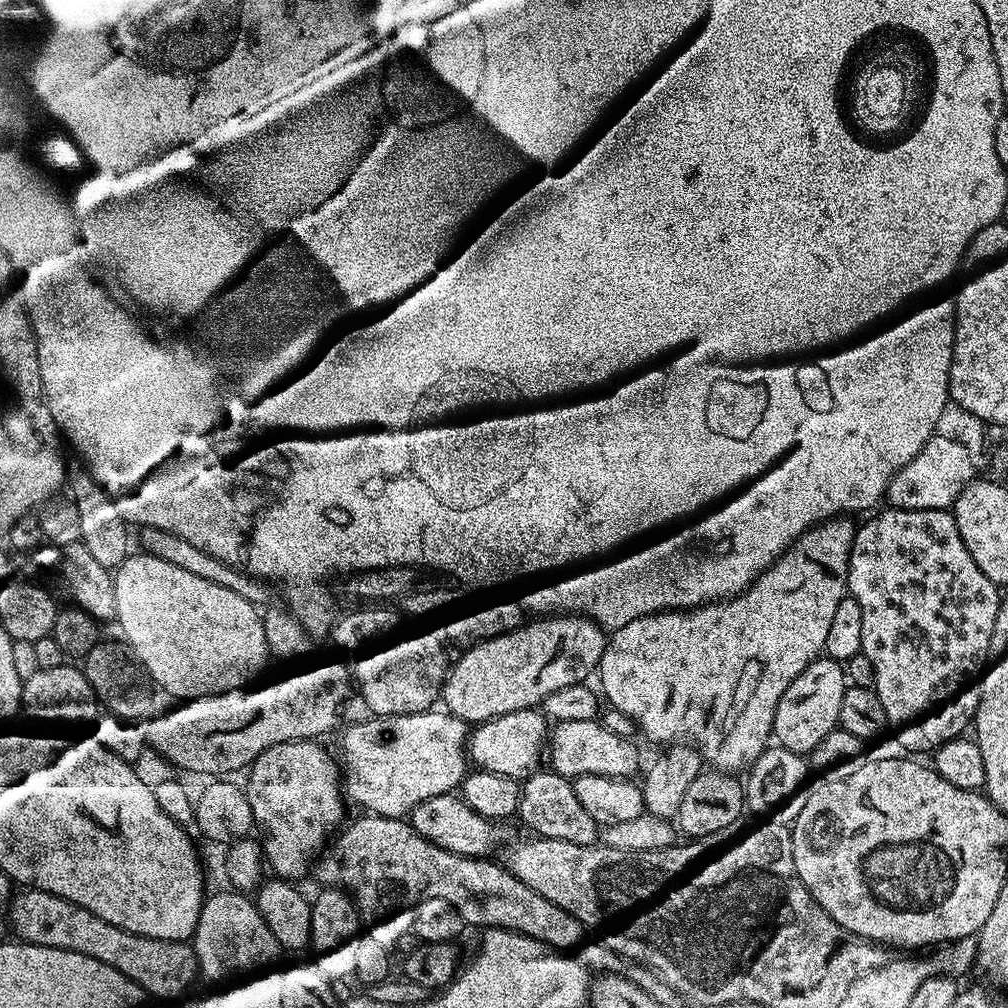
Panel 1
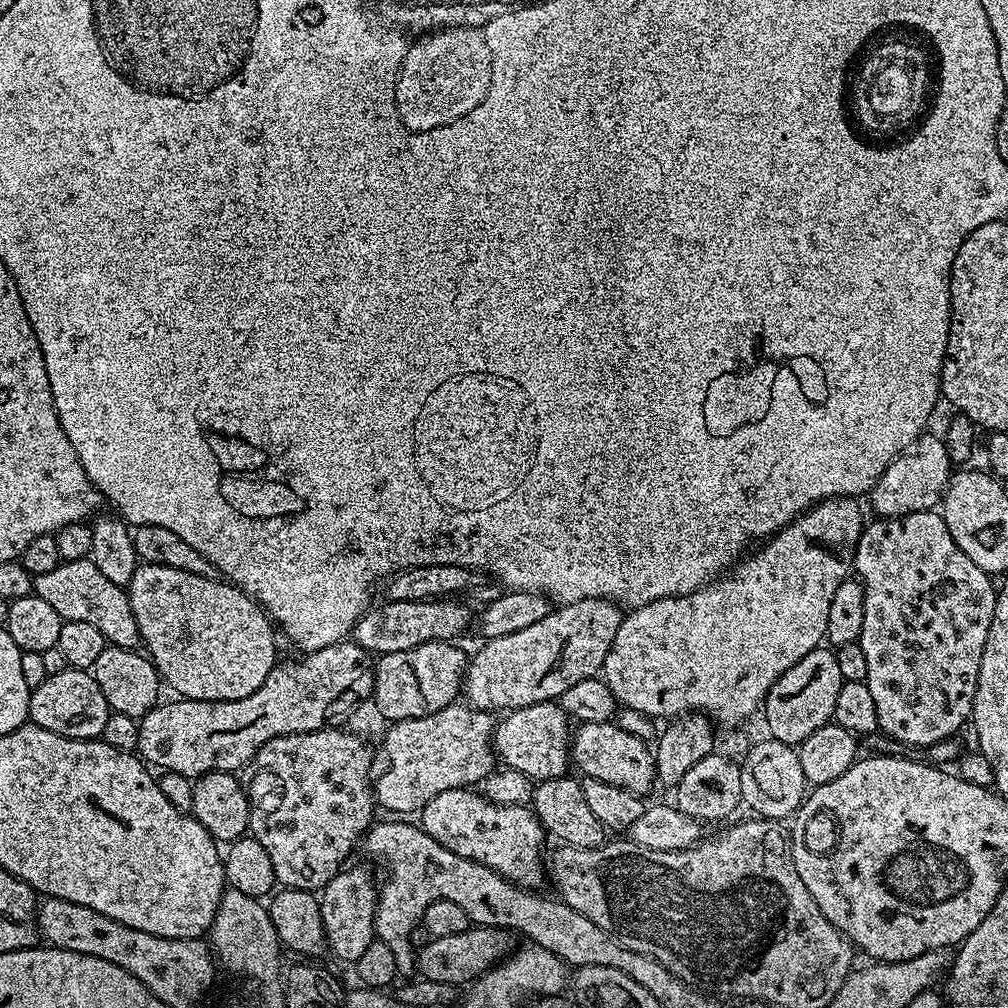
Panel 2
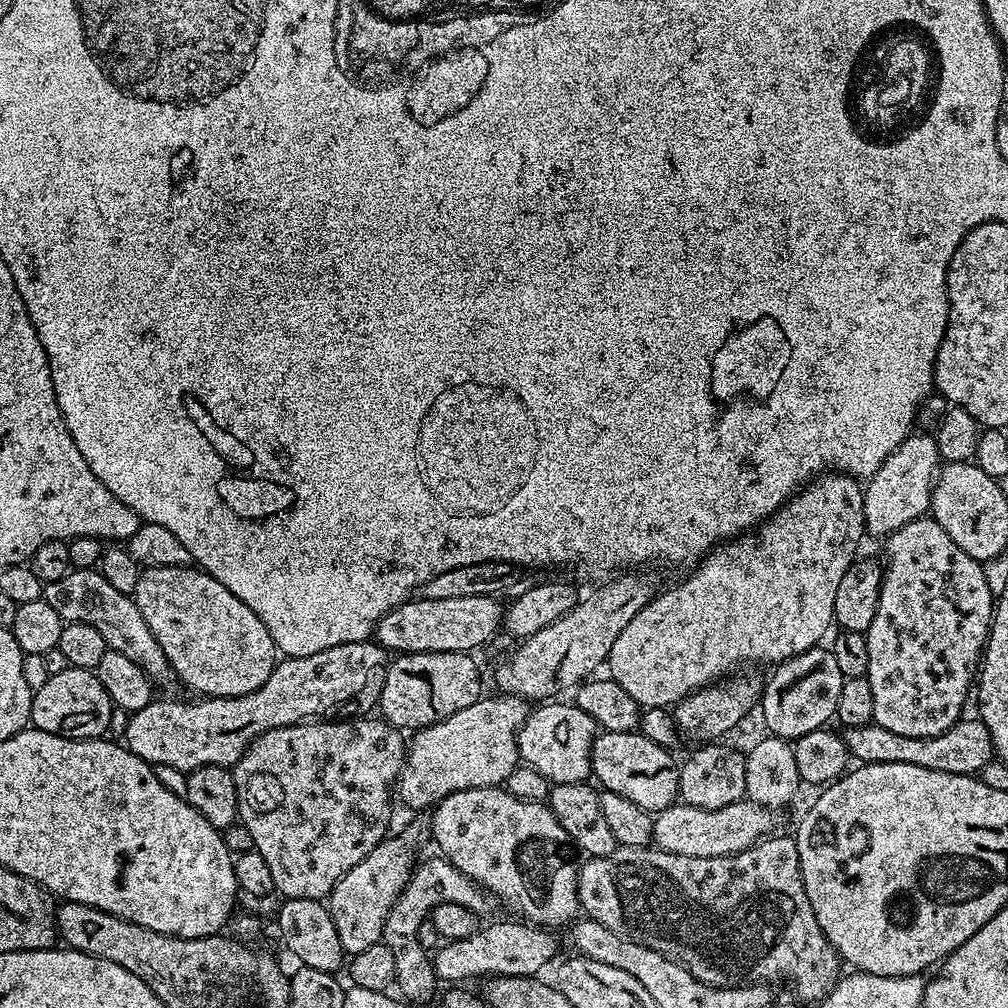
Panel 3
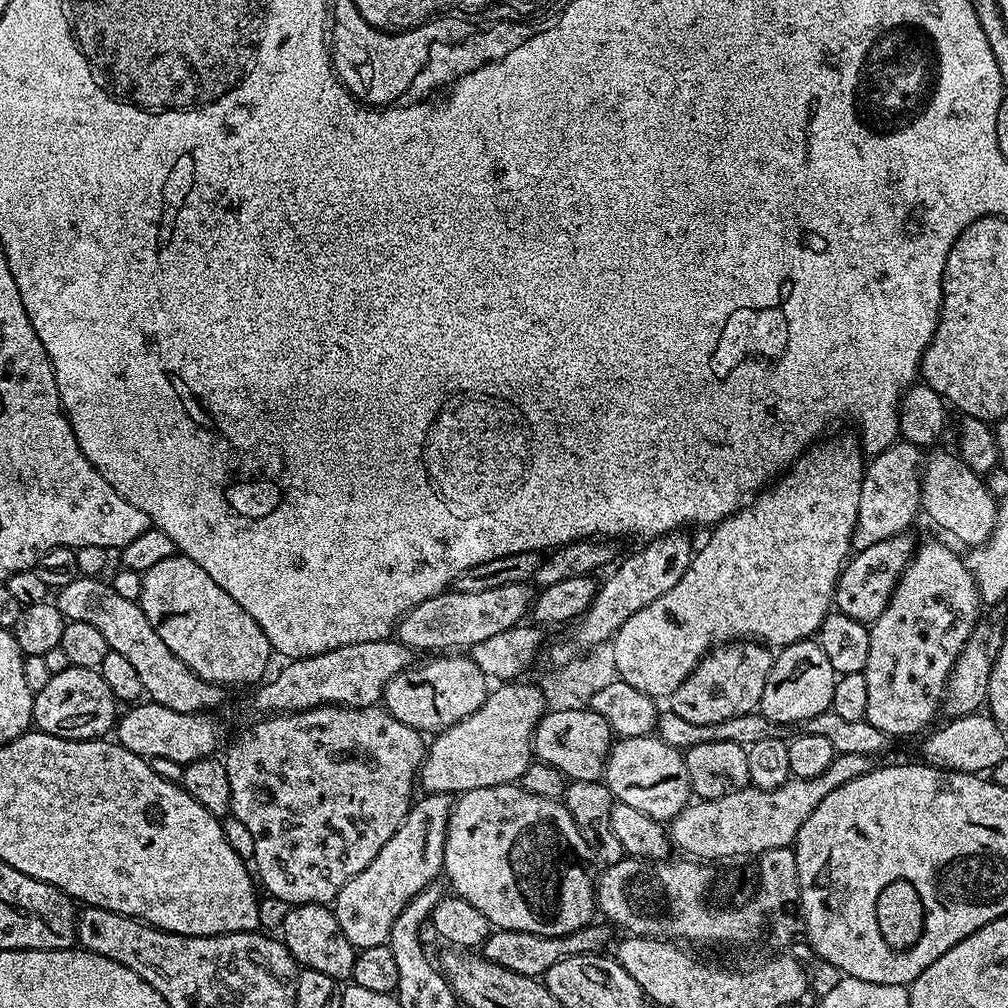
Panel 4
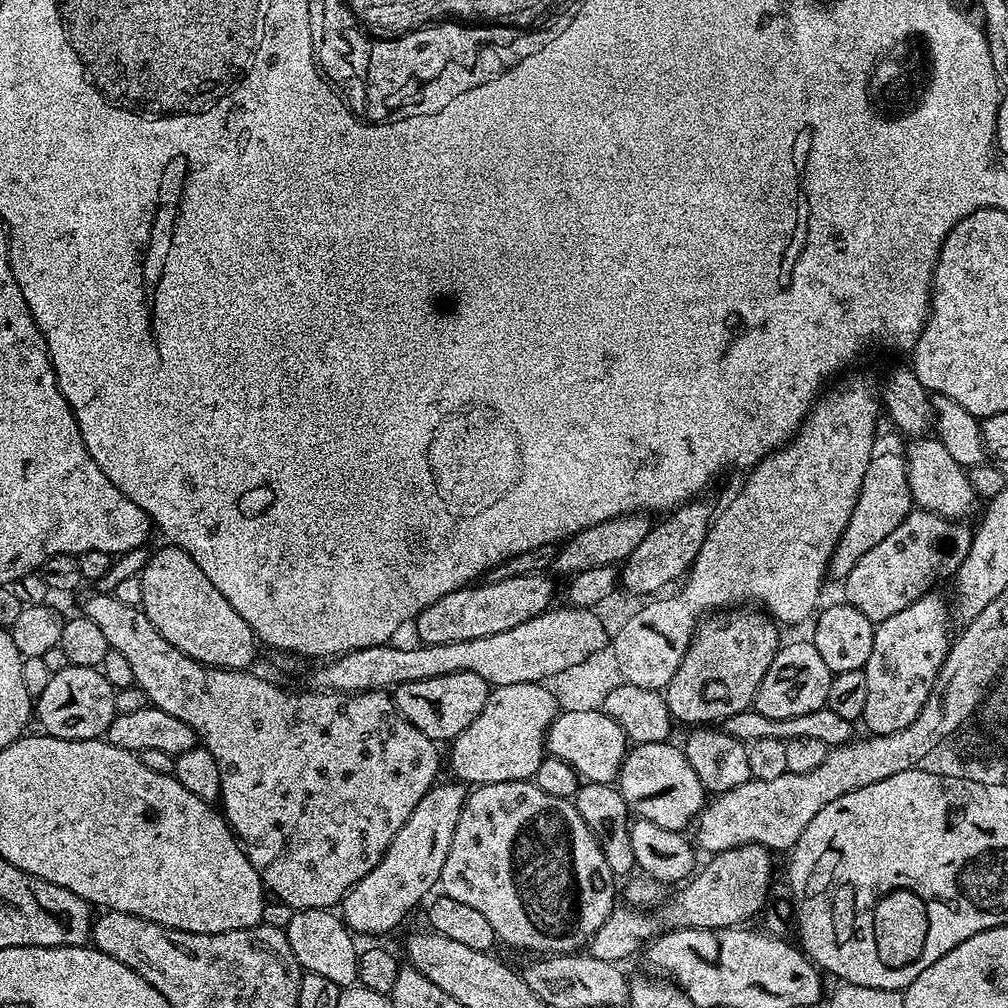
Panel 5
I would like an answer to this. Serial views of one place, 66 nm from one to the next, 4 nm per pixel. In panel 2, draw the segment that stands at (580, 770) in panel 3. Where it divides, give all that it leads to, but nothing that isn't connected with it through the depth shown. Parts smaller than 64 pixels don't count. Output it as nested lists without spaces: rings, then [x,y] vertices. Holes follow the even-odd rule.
[[[547,700],[534,706],[514,708],[507,713],[504,721],[494,728],[494,751],[507,767],[526,774],[533,782],[553,780],[565,775],[570,768],[570,717],[560,709],[559,703]]]

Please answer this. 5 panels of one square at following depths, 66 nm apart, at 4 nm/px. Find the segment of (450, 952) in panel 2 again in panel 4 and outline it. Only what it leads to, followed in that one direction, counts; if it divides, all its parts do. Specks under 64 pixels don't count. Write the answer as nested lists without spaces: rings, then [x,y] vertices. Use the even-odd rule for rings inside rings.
[[[604,922],[587,924],[586,927],[579,928],[577,932],[571,932],[568,936],[539,936],[501,928],[488,935],[487,942],[482,946],[482,954],[498,966],[506,970],[514,970],[514,974],[540,978],[543,977],[548,967],[560,959],[567,956],[596,954],[604,950],[608,943],[609,945],[613,943],[611,931],[613,932],[613,929]]]

